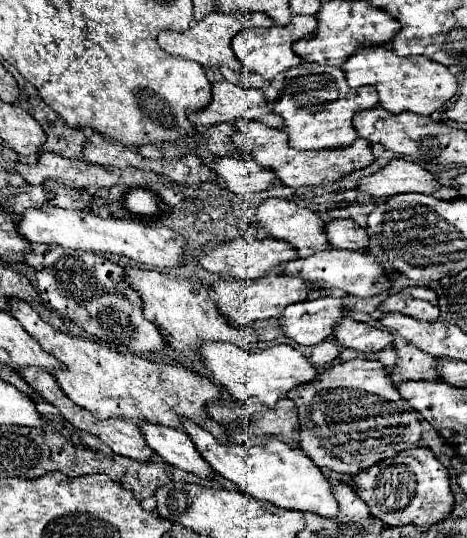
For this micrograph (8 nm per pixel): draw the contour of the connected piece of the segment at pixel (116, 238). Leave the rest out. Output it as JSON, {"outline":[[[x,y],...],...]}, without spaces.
{"outline":[[[42,206],[34,210],[26,210],[18,222],[18,234],[22,234],[28,242],[34,244],[60,244],[74,250],[92,250],[102,254],[126,256],[134,262],[152,266],[156,270],[174,268],[184,262],[184,238],[172,232],[170,228],[156,224],[142,224],[136,220],[116,220],[116,218],[100,218],[92,212],[66,210],[60,206]]]}

